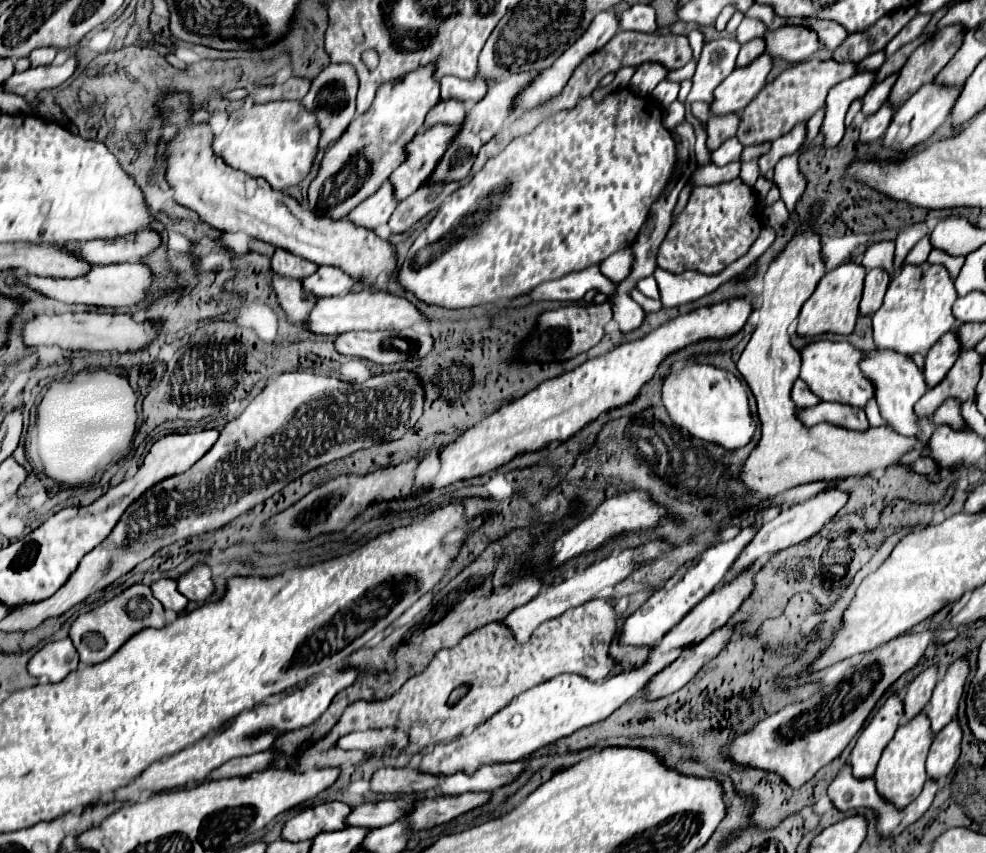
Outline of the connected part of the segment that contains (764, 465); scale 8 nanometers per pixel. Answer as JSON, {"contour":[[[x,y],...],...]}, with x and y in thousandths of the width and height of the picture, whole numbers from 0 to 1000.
{"contour":[[[825,253],[810,265],[808,277],[796,288],[796,293],[776,319],[770,361],[772,373],[747,427],[749,436],[764,457],[772,495],[772,513],[762,528],[749,556],[758,581],[768,579],[770,584],[780,584],[825,563],[841,565],[849,560],[873,560],[887,551],[898,551],[910,544],[932,521],[930,511],[914,511],[902,497],[889,502],[883,499],[875,506],[843,499],[839,495],[818,502],[806,485],[806,474],[800,462],[802,450],[810,441],[812,422],[810,413],[802,406],[800,382],[810,373],[812,359],[820,352],[837,321],[837,309],[831,298],[831,277],[823,272],[823,260]]]}

